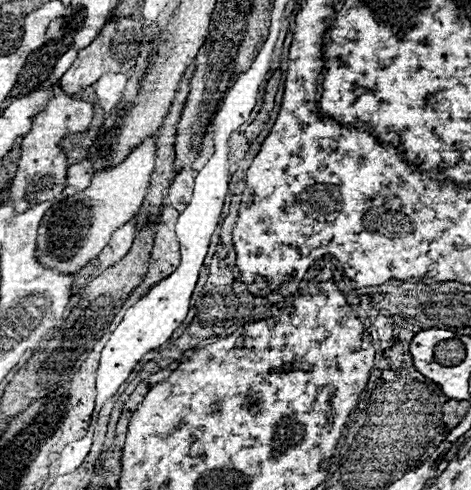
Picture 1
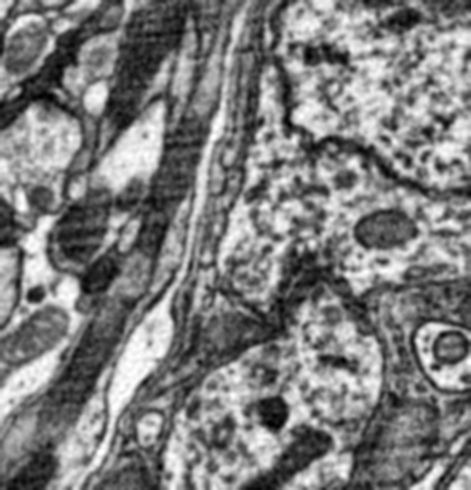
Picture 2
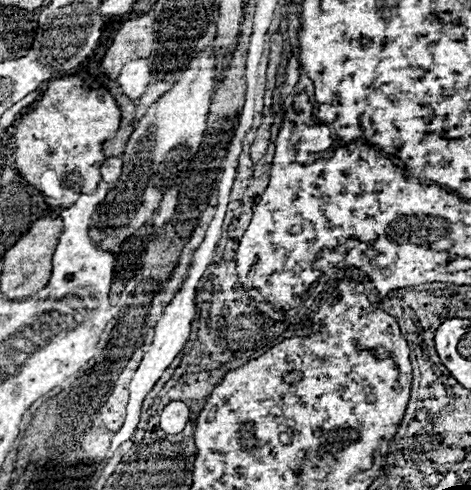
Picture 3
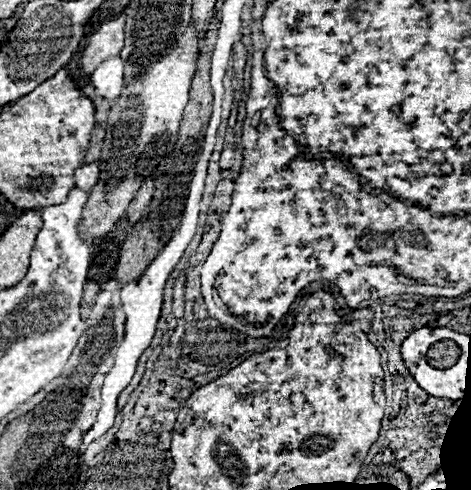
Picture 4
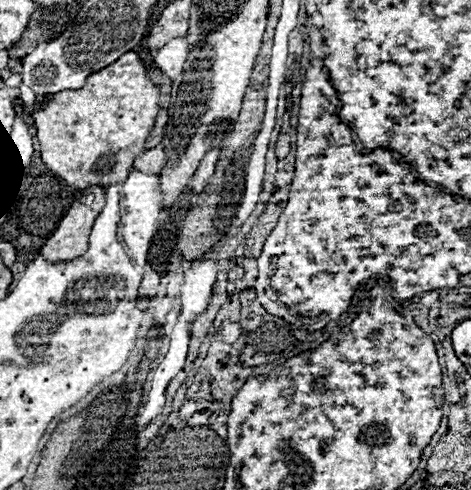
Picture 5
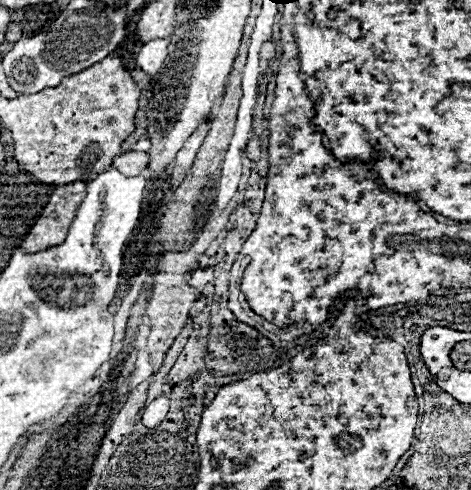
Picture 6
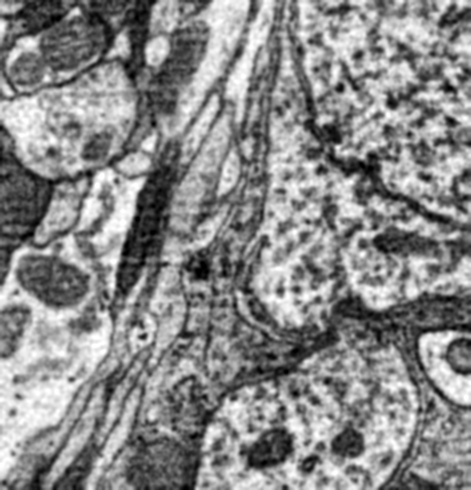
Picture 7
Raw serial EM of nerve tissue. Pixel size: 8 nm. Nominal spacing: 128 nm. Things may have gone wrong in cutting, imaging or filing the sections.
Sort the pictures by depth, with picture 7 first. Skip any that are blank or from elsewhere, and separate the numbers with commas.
7, 6, 5, 4, 3, 2, 1

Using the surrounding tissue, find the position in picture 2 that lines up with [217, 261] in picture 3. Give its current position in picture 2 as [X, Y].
[189, 272]

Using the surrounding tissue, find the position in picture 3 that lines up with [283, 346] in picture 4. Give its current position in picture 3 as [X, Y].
[313, 339]

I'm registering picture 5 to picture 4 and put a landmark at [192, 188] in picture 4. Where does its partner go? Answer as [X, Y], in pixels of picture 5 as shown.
[250, 176]

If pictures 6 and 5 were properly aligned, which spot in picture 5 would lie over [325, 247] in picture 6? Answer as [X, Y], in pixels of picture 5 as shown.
[352, 241]

